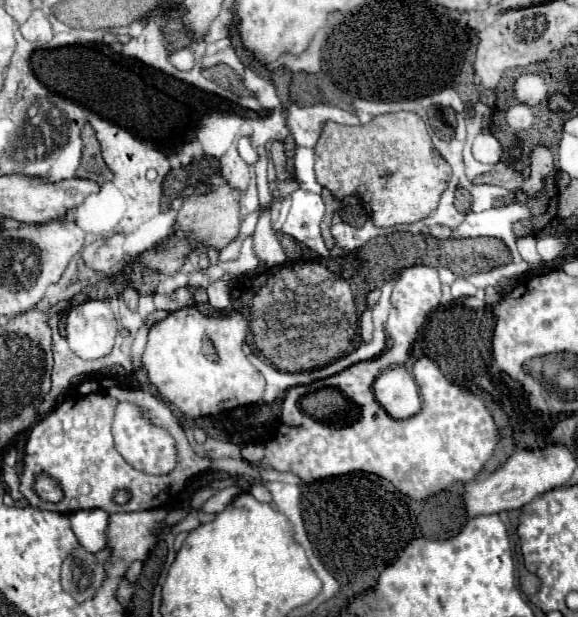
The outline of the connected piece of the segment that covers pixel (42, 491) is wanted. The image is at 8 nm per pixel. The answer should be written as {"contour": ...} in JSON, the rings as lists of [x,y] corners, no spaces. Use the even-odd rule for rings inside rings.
{"contour":[[[39,474],[39,478],[35,478],[35,494],[39,494],[39,498],[43,498],[45,502],[63,500],[63,490],[59,490],[59,482],[55,482],[55,478],[47,474]]]}

